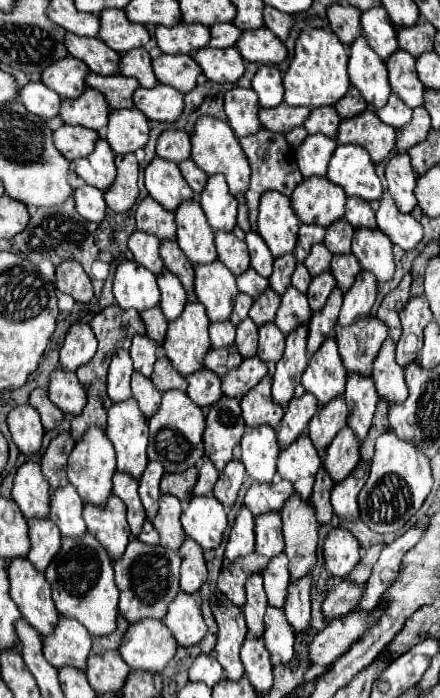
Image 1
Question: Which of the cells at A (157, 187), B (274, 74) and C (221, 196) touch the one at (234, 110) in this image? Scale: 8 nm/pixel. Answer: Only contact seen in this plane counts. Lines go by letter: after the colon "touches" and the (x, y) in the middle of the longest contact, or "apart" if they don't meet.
A: apart
B: touches (257, 96)
C: apart

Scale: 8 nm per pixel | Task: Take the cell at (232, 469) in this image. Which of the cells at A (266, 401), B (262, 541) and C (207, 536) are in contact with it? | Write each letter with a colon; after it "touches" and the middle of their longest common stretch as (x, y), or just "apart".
A: apart
B: apart
C: touches (219, 501)

